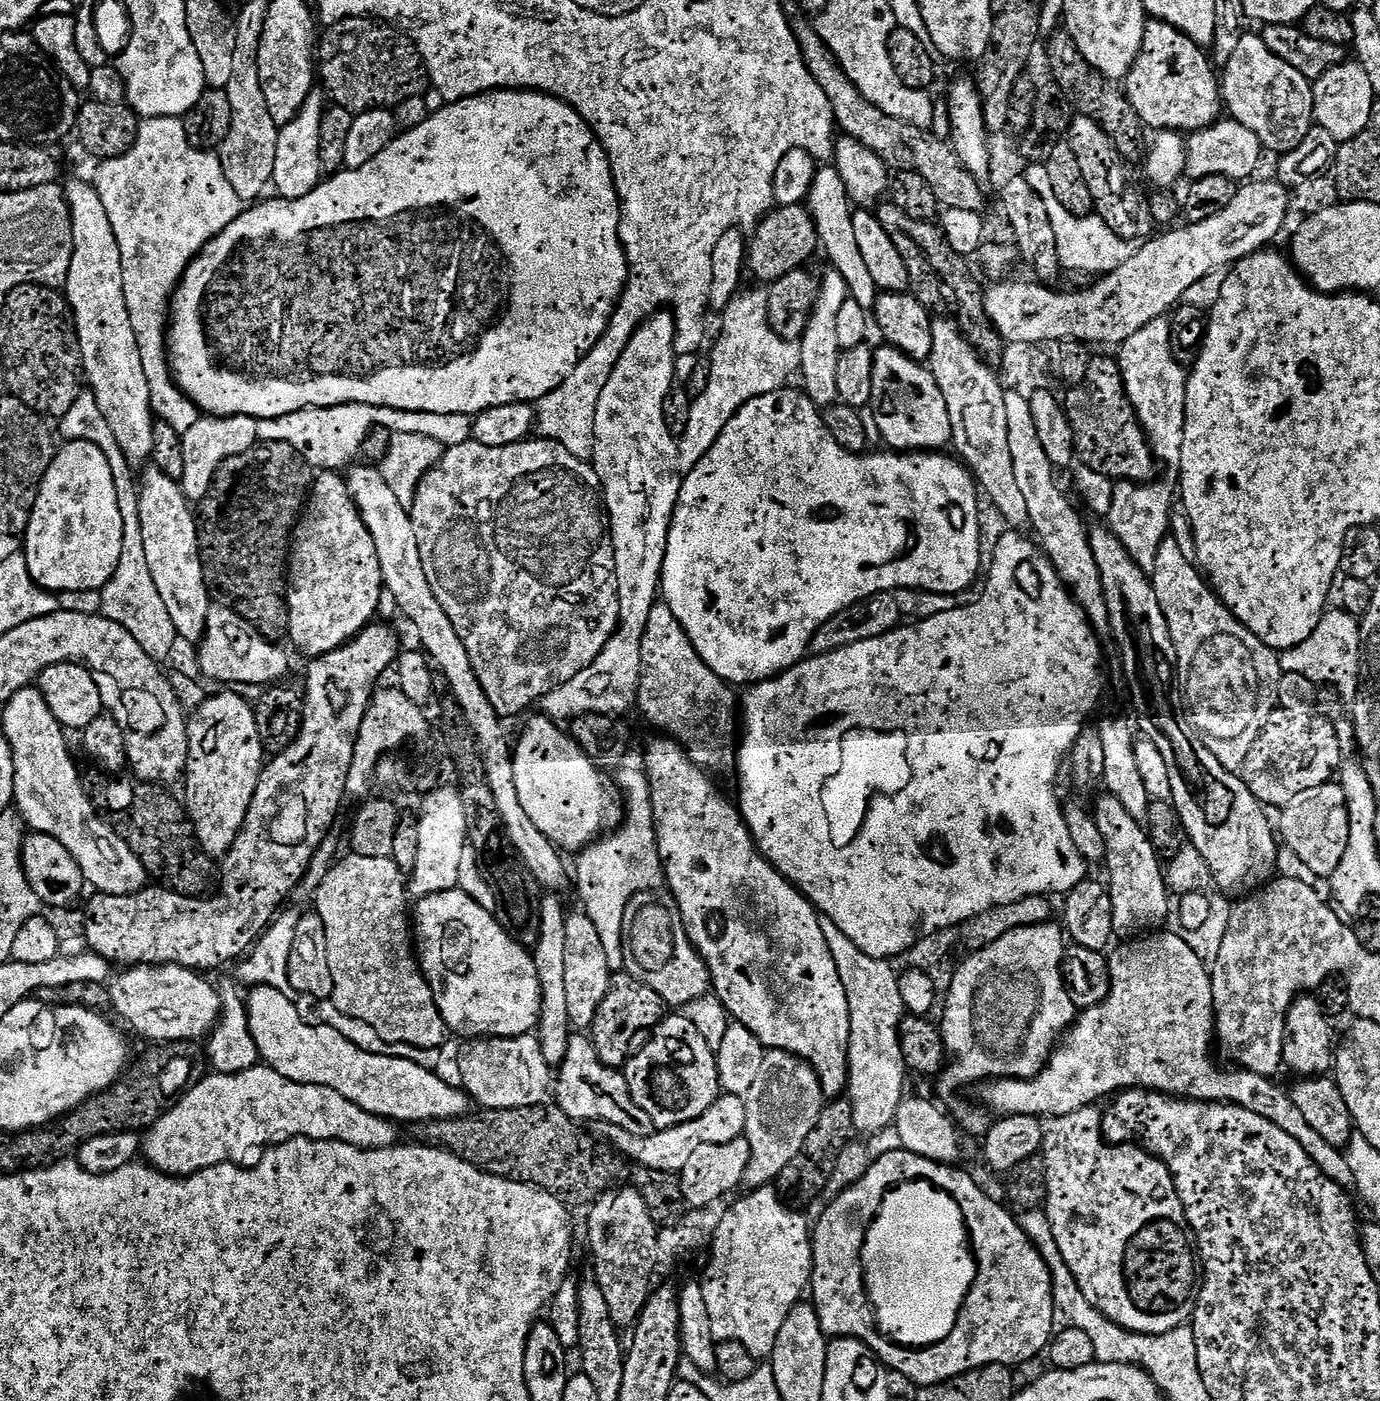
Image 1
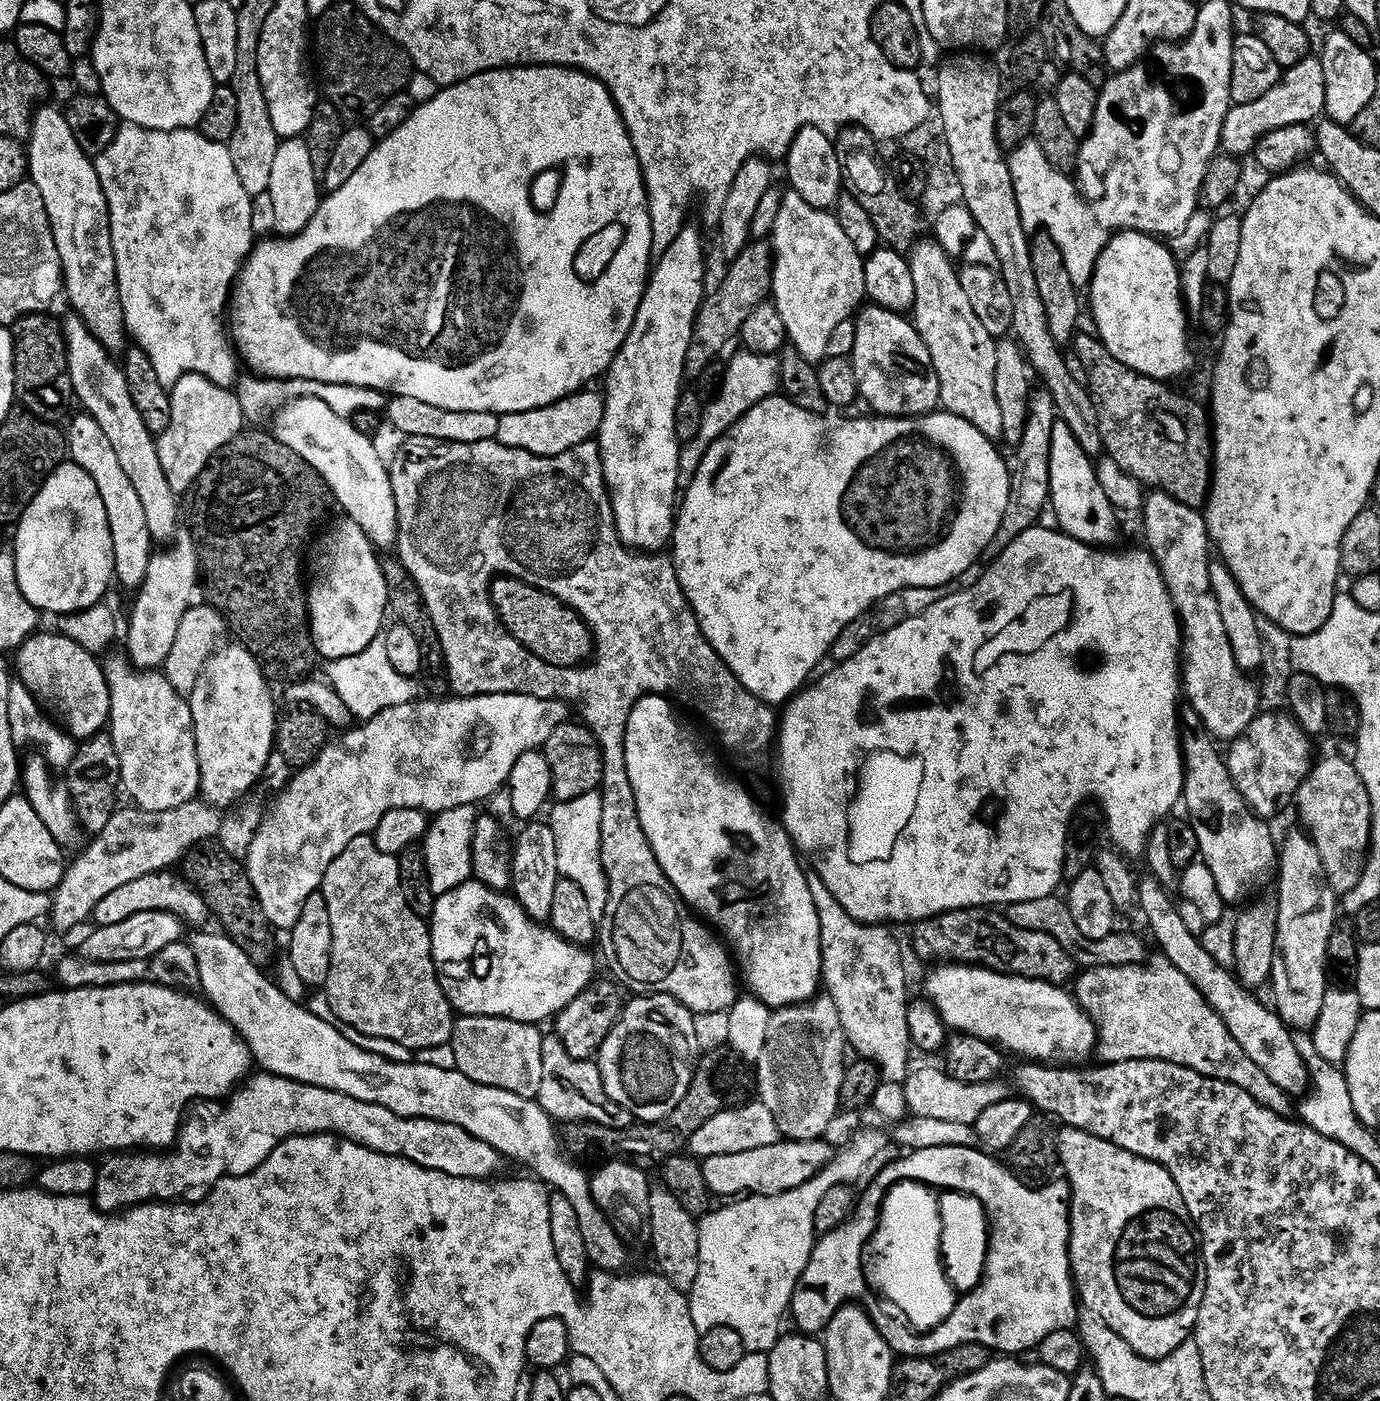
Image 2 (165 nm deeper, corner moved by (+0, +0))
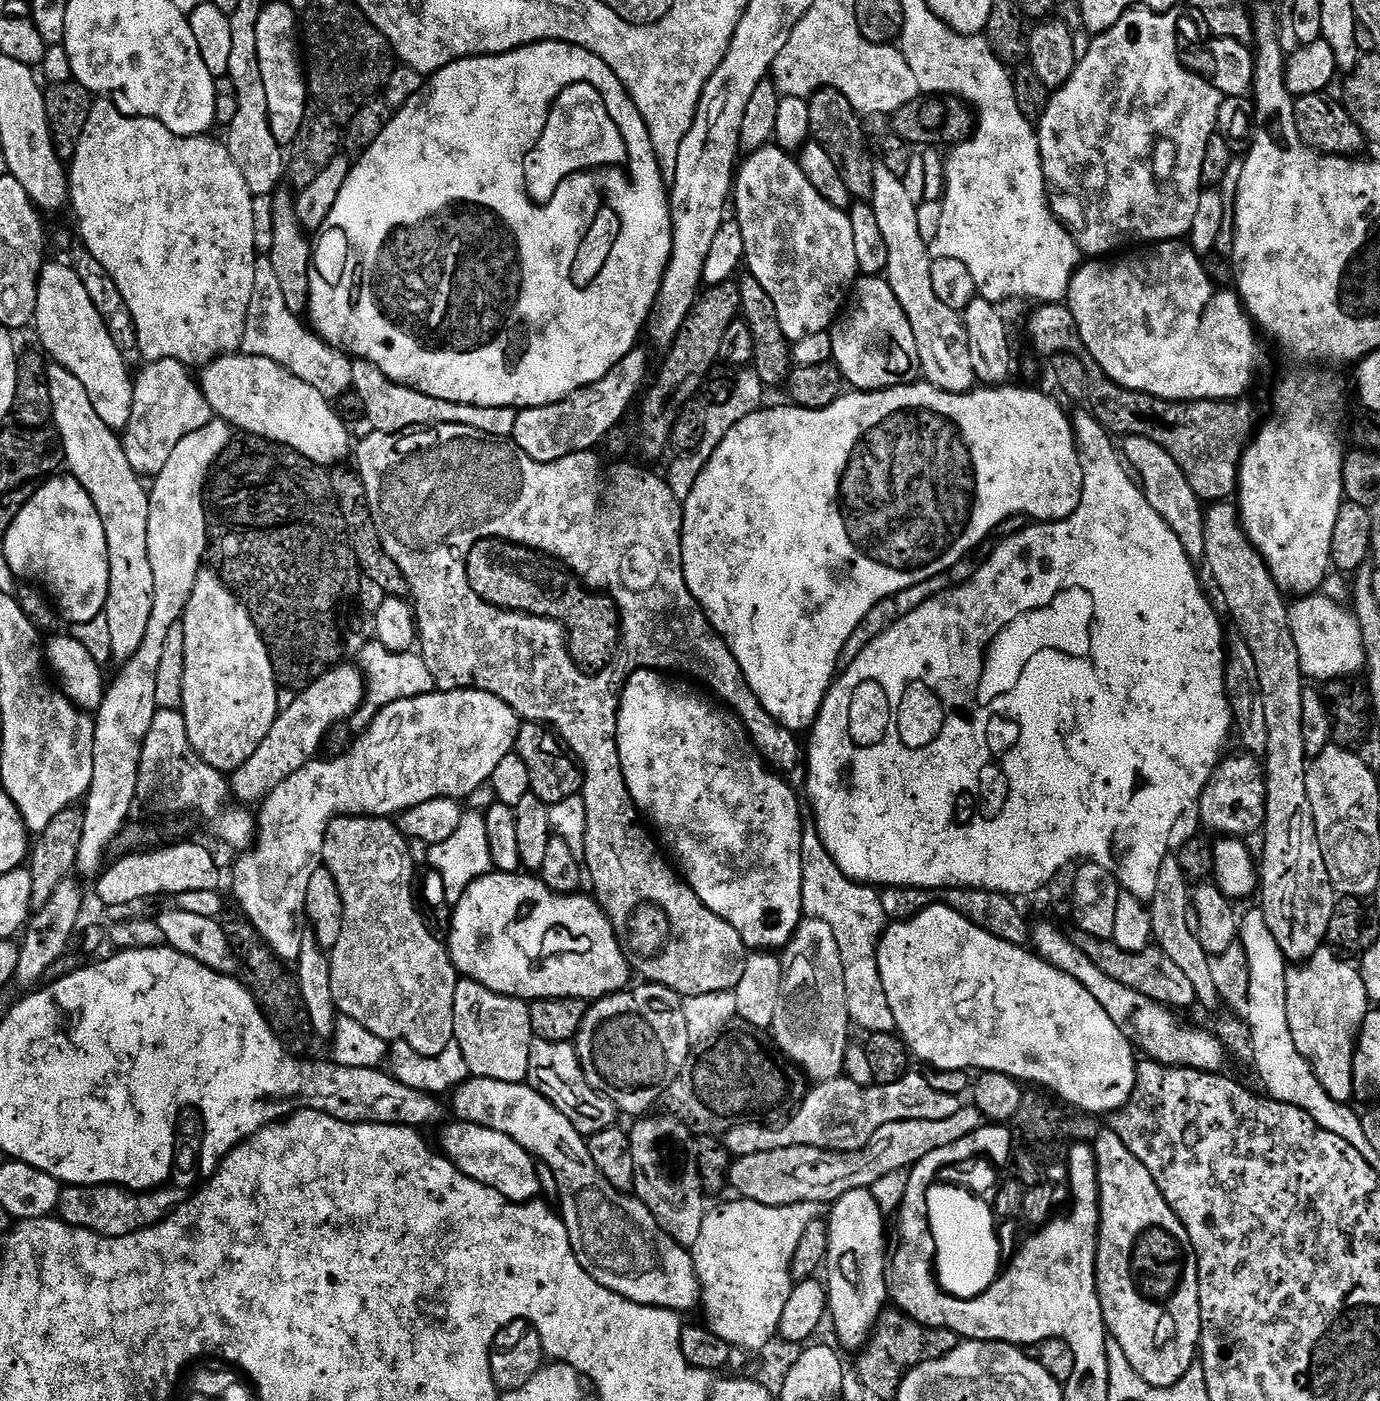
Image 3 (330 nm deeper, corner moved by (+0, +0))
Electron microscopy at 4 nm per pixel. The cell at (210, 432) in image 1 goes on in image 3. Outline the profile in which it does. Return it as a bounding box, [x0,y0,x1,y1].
[122,360,214,478]

